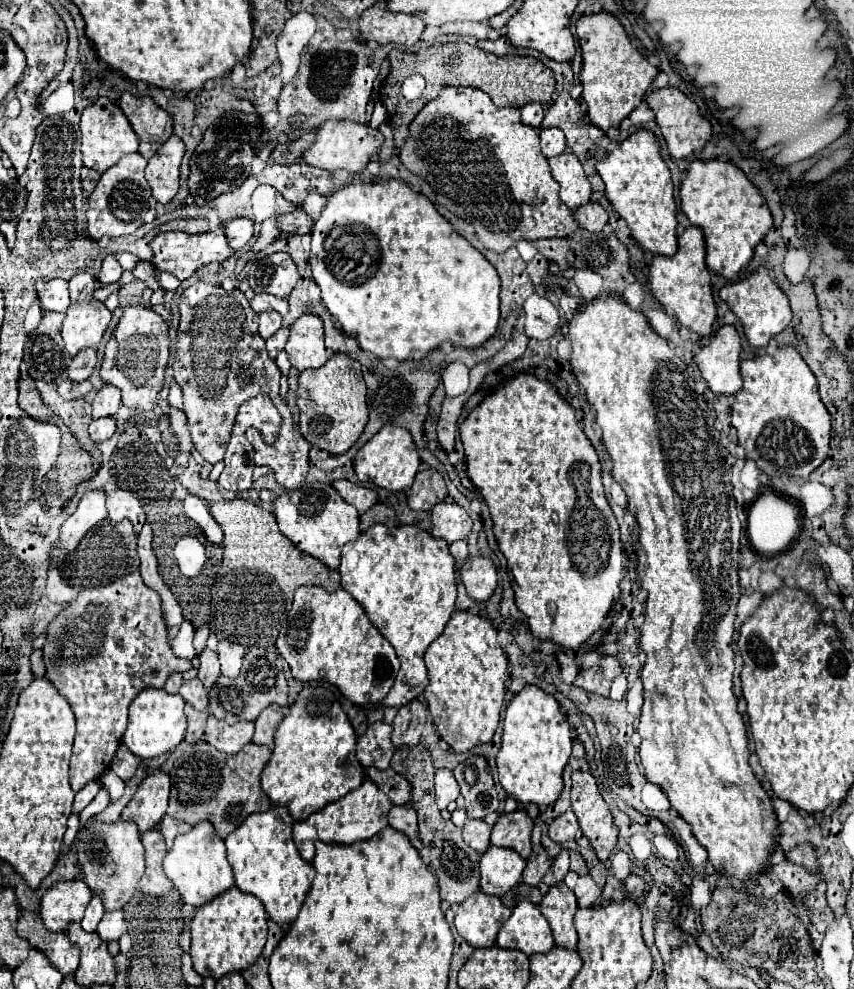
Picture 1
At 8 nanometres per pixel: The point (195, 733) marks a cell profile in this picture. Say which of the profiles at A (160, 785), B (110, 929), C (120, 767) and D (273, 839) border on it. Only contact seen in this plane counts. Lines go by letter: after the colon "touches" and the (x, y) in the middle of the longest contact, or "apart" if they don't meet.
A: apart
B: apart
C: apart
D: apart

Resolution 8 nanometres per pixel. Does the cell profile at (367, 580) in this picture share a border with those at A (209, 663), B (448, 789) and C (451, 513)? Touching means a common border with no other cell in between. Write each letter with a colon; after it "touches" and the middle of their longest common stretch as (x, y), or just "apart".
A: apart
B: apart
C: touches (438, 537)

